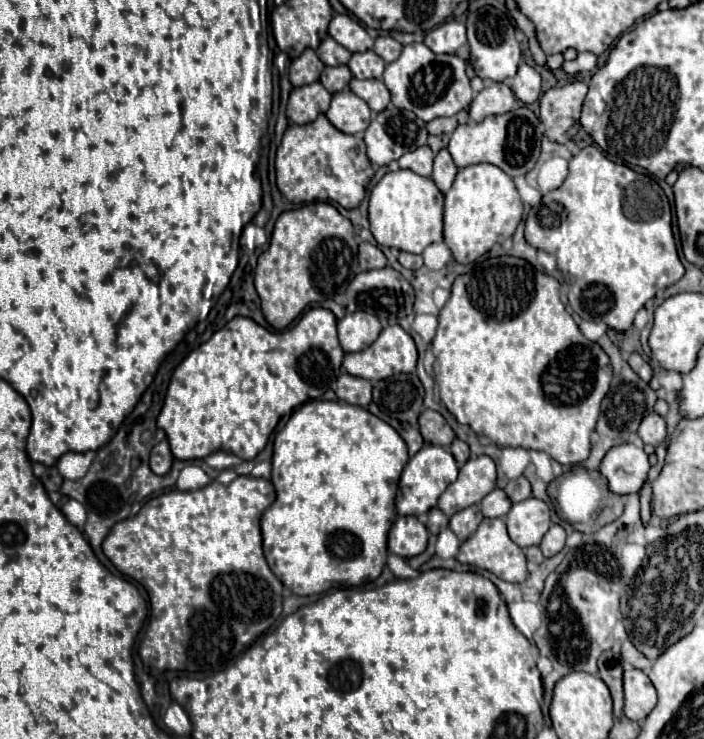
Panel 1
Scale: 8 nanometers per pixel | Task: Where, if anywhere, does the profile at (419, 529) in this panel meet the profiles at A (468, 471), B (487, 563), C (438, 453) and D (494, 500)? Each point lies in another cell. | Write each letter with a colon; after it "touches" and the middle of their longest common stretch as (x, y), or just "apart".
A: apart
B: apart
C: touches (409, 515)
D: apart

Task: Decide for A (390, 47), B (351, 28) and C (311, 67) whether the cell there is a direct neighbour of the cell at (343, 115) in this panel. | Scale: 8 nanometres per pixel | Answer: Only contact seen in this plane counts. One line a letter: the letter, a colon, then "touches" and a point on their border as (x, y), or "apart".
A: apart
B: apart
C: apart

